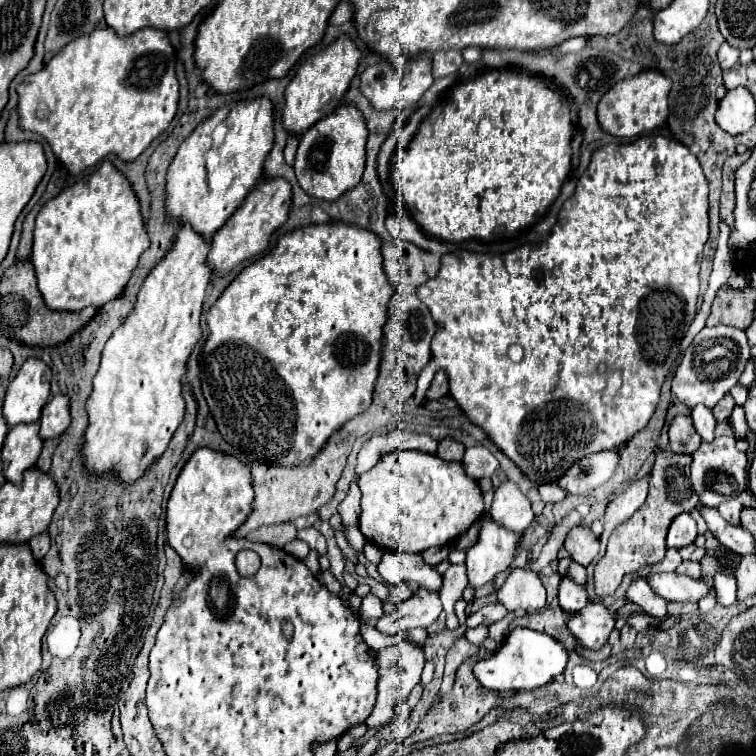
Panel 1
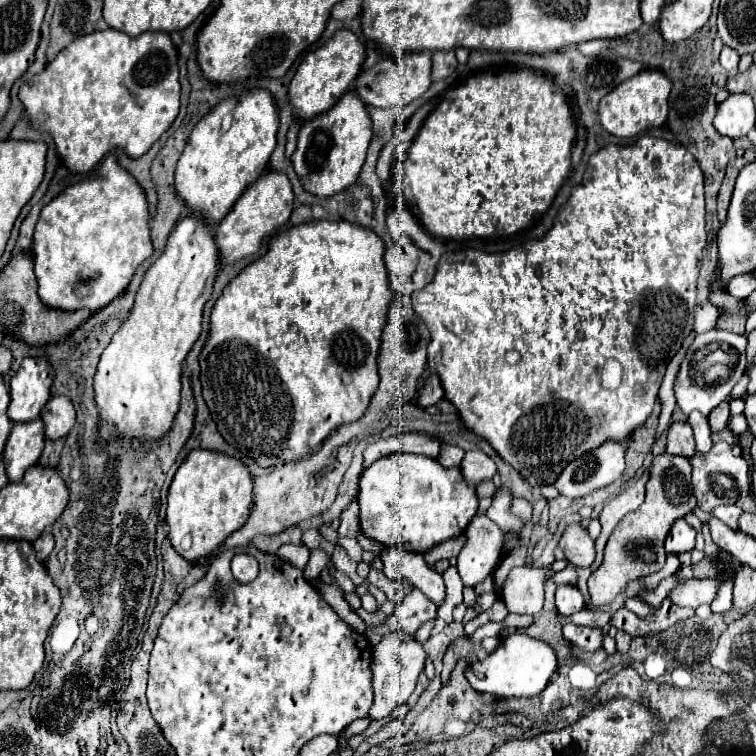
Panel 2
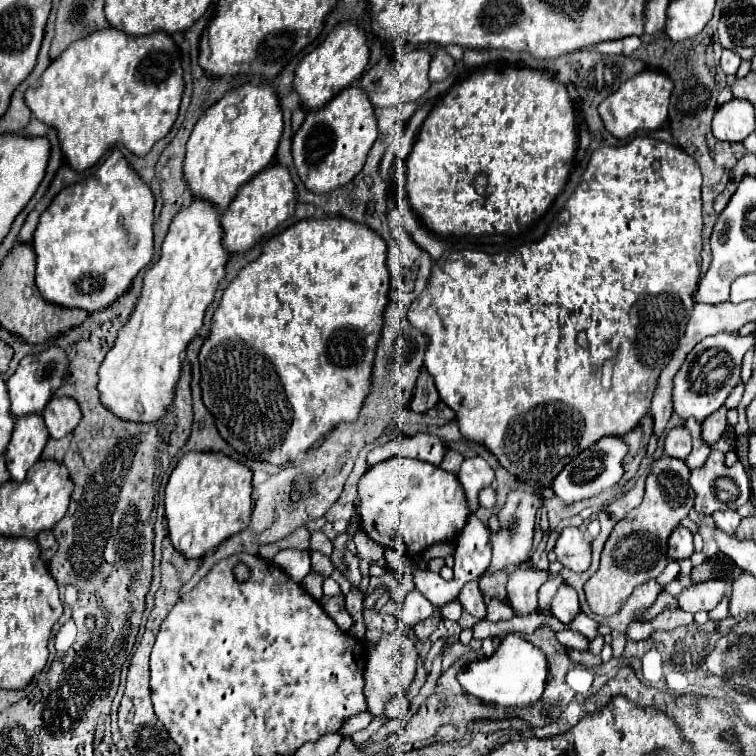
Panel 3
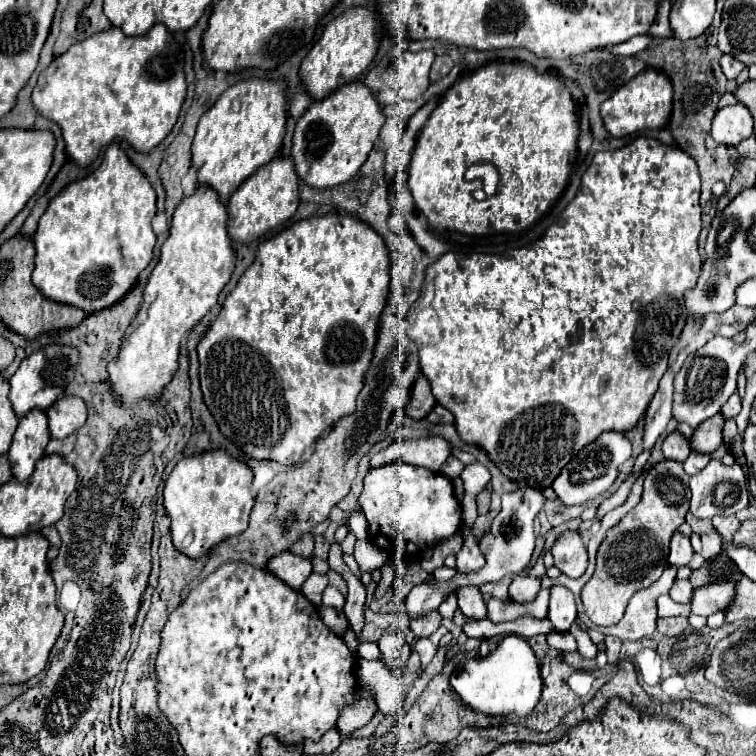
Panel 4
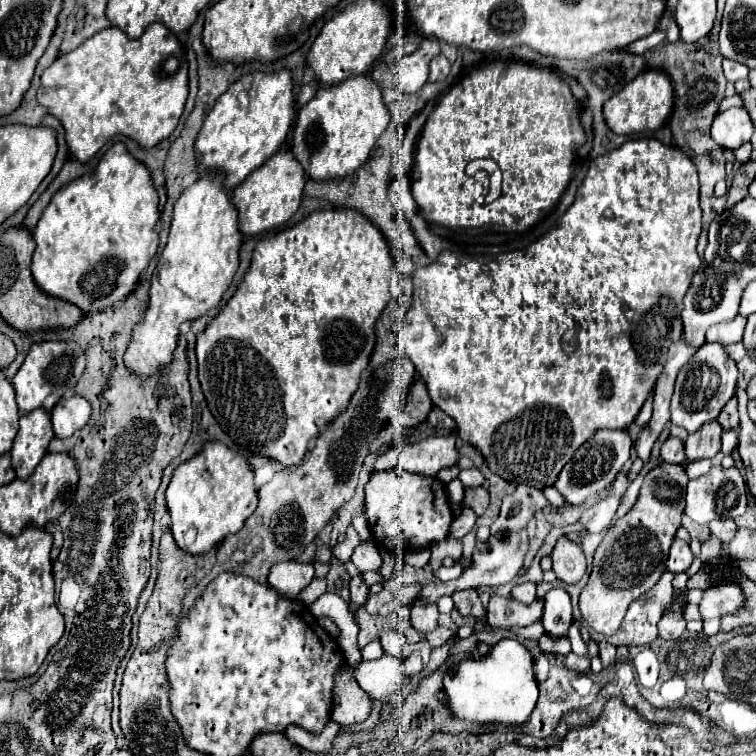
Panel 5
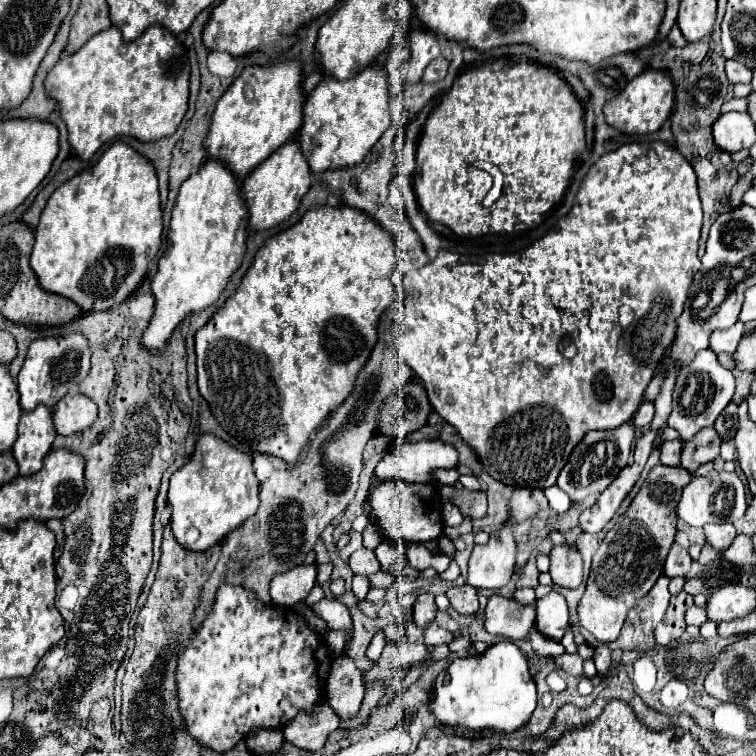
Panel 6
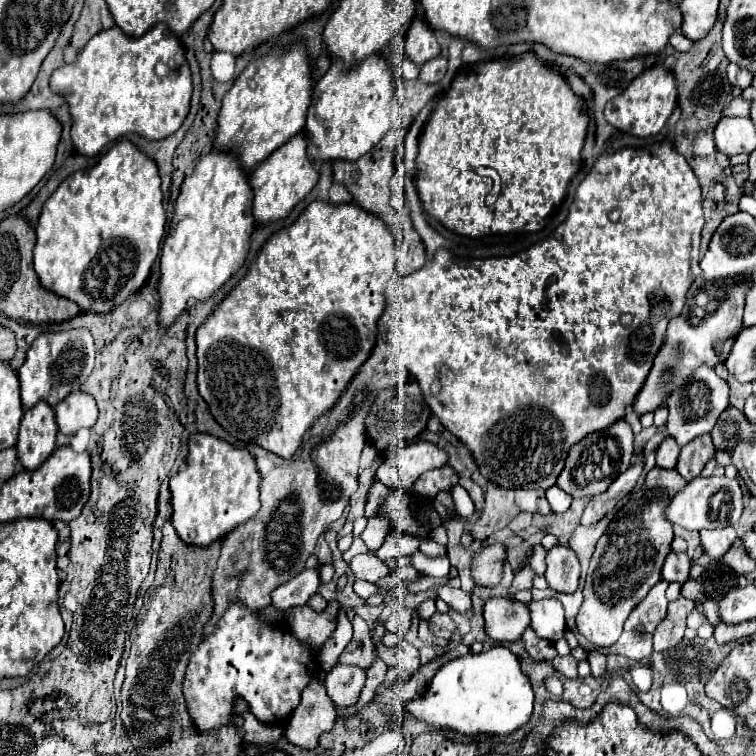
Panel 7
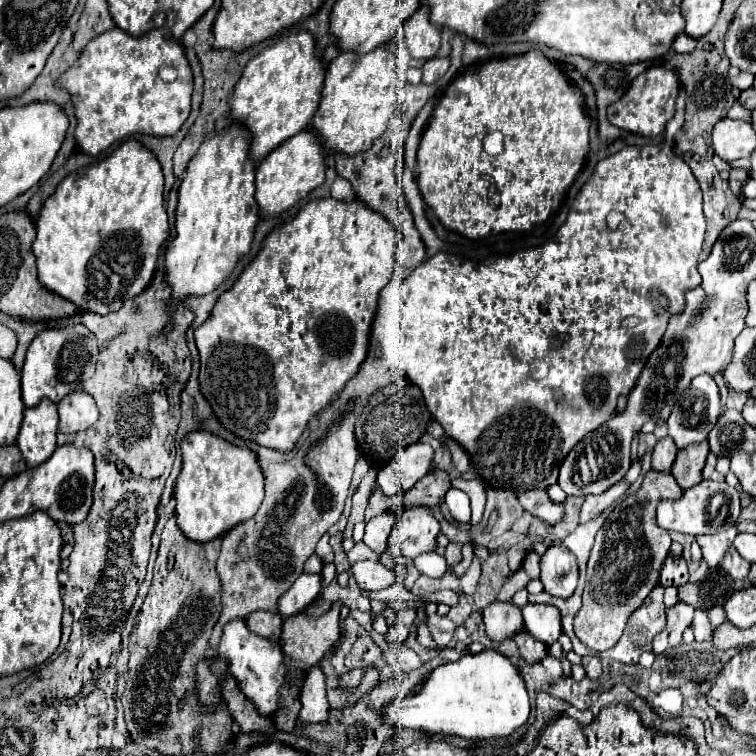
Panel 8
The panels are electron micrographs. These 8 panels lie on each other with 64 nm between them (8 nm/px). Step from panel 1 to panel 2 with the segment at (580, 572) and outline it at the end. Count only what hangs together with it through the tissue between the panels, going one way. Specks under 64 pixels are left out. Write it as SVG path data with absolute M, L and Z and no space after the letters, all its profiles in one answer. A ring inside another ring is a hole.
M566 566L562 572L556 572L550 576L550 580L558 586L558 584L574 584L576 582L576 568L574 566Z

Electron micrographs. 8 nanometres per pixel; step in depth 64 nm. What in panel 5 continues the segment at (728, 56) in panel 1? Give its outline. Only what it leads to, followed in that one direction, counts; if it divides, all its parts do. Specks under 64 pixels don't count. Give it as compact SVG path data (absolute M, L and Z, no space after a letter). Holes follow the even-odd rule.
M724 60L724 76L728 82L736 82L736 80L746 80L748 78L748 66L734 62L734 60Z

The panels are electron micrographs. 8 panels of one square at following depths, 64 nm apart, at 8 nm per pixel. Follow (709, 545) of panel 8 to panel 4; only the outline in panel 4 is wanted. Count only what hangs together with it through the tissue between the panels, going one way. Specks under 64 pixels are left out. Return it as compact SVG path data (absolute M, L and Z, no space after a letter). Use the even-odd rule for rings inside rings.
M716 516L716 518L712 518L712 526L724 538L724 542L732 542L732 536L736 534L740 522L736 520L736 516L728 516L728 518Z

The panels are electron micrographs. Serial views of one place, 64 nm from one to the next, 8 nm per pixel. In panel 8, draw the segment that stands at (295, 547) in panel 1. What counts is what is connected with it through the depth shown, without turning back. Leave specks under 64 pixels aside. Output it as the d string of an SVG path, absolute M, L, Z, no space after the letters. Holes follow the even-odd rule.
M302 572L298 580L292 584L292 588L280 598L280 614L282 616L298 614L304 606L308 606L320 596L320 590L322 590L322 576Z

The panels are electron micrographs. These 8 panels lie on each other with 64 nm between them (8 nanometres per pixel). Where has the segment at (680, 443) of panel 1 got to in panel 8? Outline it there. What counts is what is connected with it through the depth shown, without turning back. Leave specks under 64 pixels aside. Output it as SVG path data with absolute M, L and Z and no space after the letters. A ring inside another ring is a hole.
M662 438L656 442L654 450L652 450L652 470L660 470L660 472L668 472L672 468L672 462L676 458L676 444L672 442L672 438Z

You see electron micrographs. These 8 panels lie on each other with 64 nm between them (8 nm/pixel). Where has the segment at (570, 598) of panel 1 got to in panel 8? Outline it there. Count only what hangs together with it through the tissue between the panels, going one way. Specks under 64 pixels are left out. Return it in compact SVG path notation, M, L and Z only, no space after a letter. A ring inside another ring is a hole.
M526 604L522 608L524 614L524 630L532 634L536 640L544 642L544 646L552 646L562 634L560 614L554 606L548 604Z

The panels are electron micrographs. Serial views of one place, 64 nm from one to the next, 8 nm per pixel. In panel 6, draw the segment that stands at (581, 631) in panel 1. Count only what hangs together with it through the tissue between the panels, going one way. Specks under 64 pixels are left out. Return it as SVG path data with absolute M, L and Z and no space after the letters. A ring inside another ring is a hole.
M530 630L528 638L530 638L530 644L532 644L532 650L542 658L556 658L556 656L564 654L564 648L562 648L560 642L544 638L542 634L536 634L536 630Z

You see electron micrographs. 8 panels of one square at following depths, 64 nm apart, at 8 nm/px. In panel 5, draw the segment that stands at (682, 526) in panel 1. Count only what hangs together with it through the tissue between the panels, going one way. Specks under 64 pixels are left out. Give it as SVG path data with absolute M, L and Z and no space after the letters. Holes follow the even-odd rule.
M674 538L672 542L672 548L670 548L670 556L668 556L668 562L666 562L666 568L668 572L672 574L678 574L678 572L686 572L692 564L692 552L688 548L688 544L684 540L678 540Z

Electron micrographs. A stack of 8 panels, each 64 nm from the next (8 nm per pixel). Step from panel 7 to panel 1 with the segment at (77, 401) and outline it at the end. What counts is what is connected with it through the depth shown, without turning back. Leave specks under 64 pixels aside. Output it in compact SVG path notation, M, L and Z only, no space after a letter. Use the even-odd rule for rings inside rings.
M54 396L48 400L48 404L42 408L40 416L40 436L46 438L60 438L64 430L68 430L70 422L70 410L68 410L68 396Z

